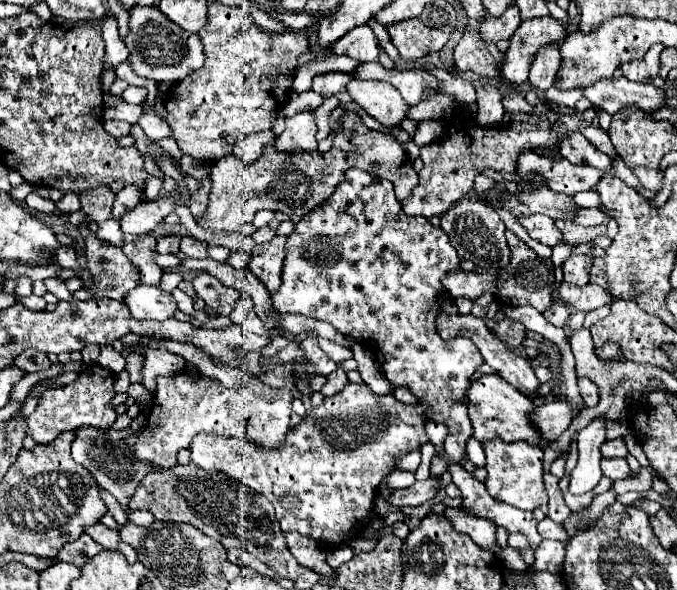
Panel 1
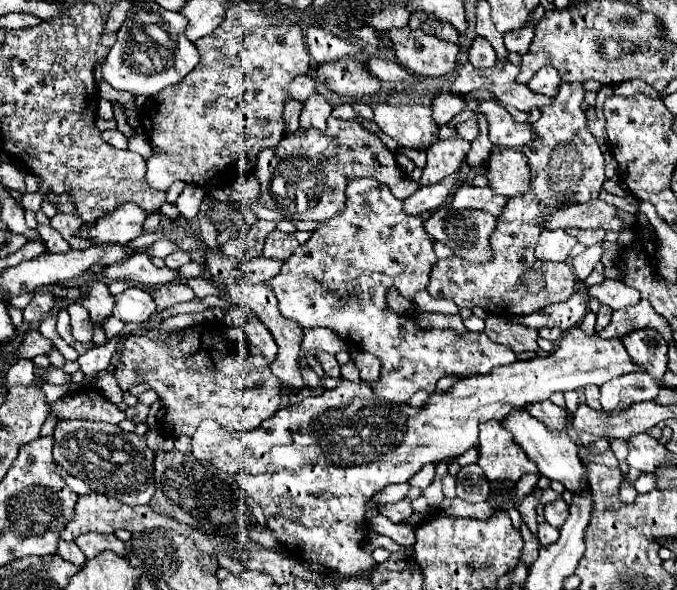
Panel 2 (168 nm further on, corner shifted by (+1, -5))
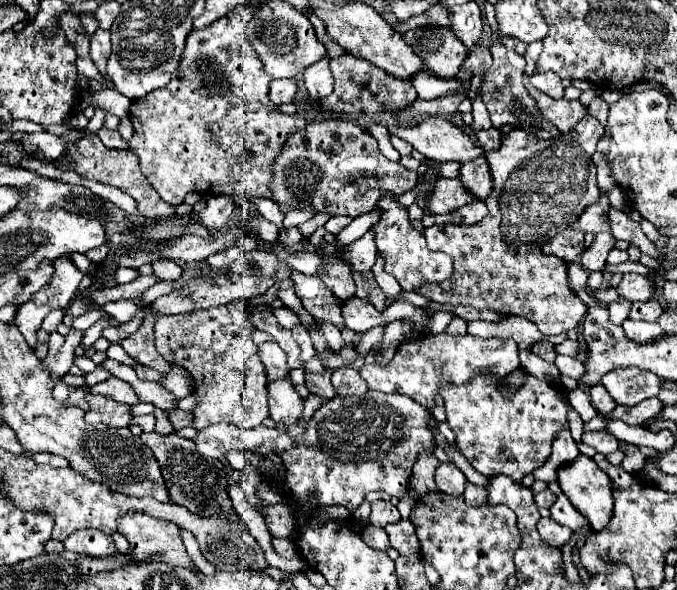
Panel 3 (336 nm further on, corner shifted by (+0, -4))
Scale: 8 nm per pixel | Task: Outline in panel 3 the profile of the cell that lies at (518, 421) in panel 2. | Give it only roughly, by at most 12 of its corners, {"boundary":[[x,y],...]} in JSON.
{"boundary":[[580,454],[558,484],[594,530],[612,520],[610,478]]}

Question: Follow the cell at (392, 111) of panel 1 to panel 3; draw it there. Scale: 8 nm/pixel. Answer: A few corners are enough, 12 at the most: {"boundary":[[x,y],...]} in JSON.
{"boundary":[[442,116],[418,128],[392,128],[432,162],[468,162],[484,154]]}

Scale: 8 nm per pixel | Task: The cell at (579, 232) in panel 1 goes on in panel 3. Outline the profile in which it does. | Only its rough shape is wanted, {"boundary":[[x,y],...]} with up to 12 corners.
{"boundary":[[600,196],[588,206],[573,228],[584,232],[609,231],[610,202]]}

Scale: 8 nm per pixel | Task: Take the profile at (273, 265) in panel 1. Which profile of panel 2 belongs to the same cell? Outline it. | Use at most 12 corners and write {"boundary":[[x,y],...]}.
{"boundary":[[271,231],[263,257],[287,261],[299,247],[295,235]]}

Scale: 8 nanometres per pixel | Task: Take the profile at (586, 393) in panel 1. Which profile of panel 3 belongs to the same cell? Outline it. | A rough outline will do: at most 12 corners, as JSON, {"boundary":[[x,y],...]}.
{"boundary":[[602,384],[590,386],[594,408],[610,414],[616,402]]}

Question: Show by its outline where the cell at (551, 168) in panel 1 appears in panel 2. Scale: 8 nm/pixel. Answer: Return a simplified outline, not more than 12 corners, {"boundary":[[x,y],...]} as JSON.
{"boundary":[[517,149],[489,159],[499,195],[531,191],[529,161]]}

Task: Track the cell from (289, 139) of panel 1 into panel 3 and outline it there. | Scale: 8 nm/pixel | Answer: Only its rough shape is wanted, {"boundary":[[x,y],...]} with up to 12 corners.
{"boundary":[[330,58],[310,66],[302,78],[308,98],[328,96],[334,86]]}

